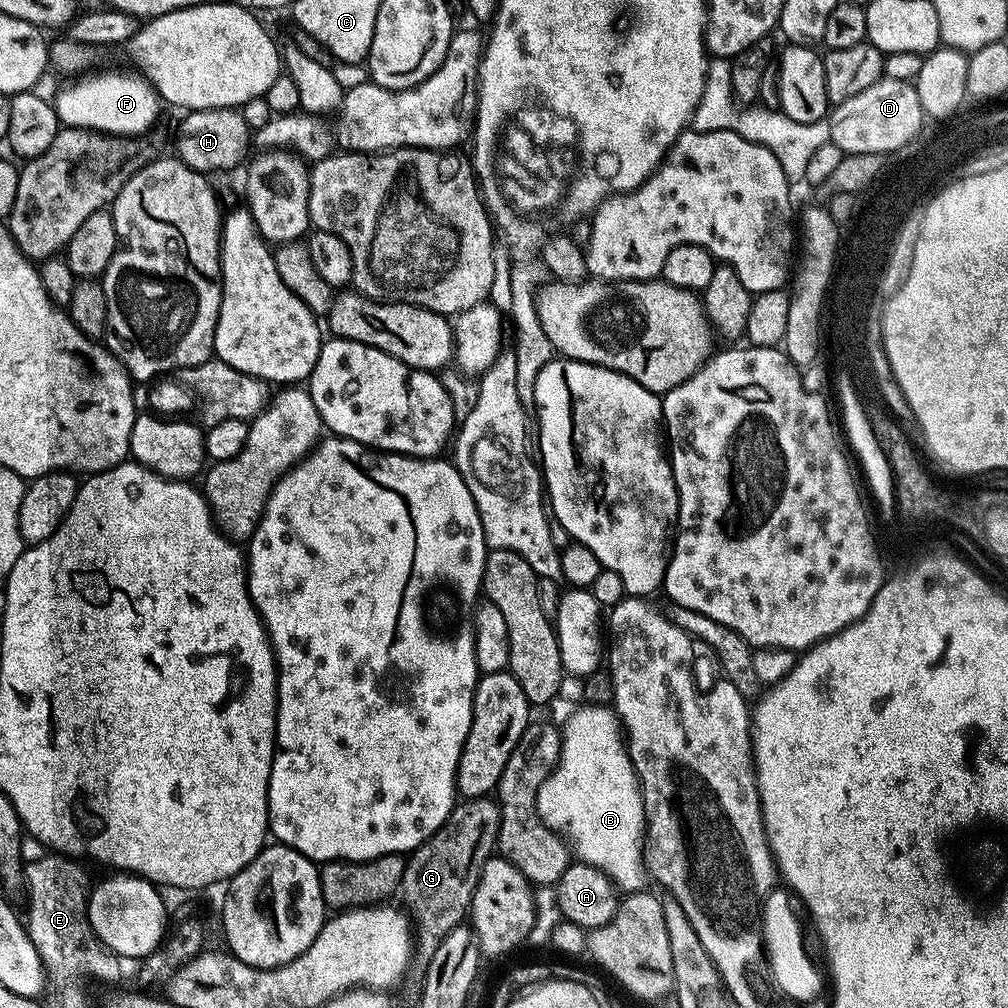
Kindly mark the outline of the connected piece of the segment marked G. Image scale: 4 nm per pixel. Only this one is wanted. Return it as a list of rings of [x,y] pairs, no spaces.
[[[465,799],[453,807],[443,826],[407,857],[404,881],[400,883],[399,891],[402,896],[404,892],[403,907],[410,917],[416,950],[421,959],[431,957],[450,930],[465,923],[482,866],[493,855],[499,832],[500,810],[495,799]]]

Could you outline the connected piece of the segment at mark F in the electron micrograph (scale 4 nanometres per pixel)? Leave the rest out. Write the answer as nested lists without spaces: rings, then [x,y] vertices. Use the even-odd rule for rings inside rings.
[[[100,74],[86,76],[74,86],[62,89],[54,99],[56,116],[63,127],[94,129],[98,132],[114,133],[117,136],[145,135],[153,126],[162,104],[156,90],[143,77],[132,74]]]

